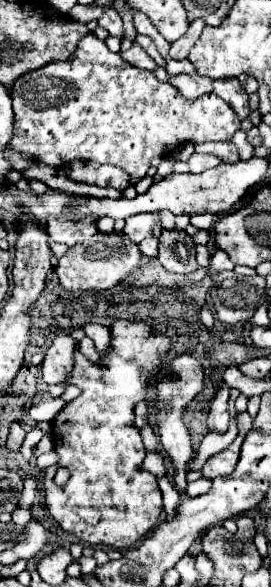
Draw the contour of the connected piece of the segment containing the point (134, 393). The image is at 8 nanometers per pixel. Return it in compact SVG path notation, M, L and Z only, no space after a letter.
M115 320L111 326L111 348L101 354L97 364L89 362L79 350L75 352L75 366L67 384L79 386L81 394L65 404L53 420L59 466L67 468L71 476L61 488L53 482L57 466L47 468L43 496L57 524L81 542L129 550L145 540L159 522L163 500L155 476L141 468L145 446L133 424L133 408L145 400L169 346L171 340L167 336L157 334L143 322Z

